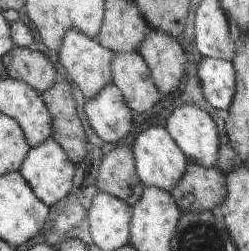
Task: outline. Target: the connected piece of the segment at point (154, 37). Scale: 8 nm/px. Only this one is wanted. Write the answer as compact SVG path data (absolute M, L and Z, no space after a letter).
M149 28L145 40L139 44L138 53L149 67L161 96L176 93L185 79L188 64L179 41L170 34Z

